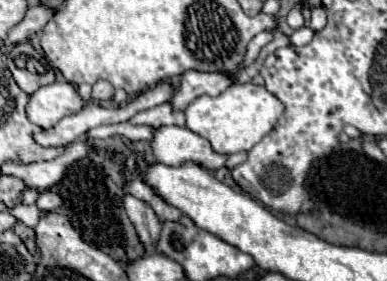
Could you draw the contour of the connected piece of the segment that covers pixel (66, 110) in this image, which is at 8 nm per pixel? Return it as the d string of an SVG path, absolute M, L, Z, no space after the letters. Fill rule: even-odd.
M67 81L39 87L29 95L27 119L39 127L53 127L61 117L73 115L83 107L83 99Z

